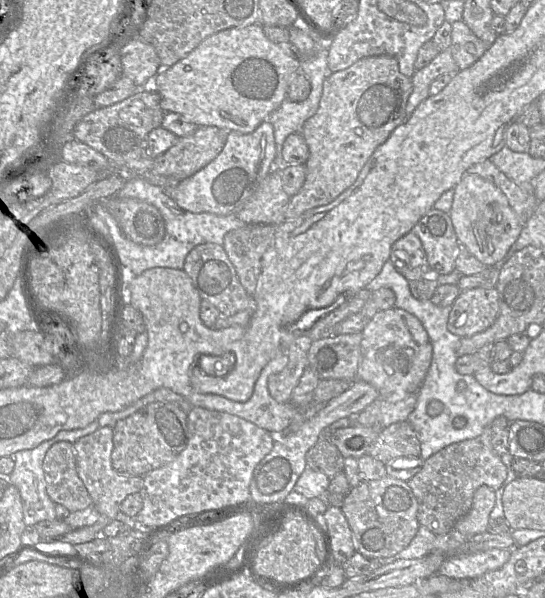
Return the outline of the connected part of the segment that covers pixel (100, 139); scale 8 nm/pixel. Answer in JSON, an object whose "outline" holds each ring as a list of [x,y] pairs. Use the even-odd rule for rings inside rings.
{"outline":[[[136,92],[114,105],[94,110],[87,114],[74,128],[76,140],[103,154],[115,166],[125,166],[142,157],[148,134],[161,126],[165,112],[160,106],[161,96],[157,93]]]}

